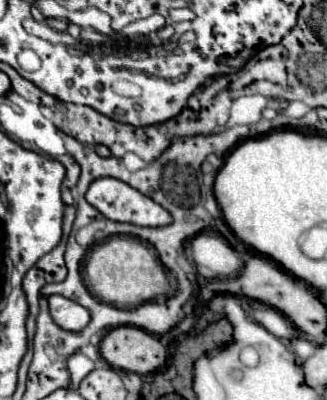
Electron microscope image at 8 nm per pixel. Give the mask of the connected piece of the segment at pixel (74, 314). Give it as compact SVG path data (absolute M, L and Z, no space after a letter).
M53 294L49 298L49 310L53 320L63 328L63 330L71 330L71 332L79 332L89 324L89 310L83 308L81 304L61 296L61 294Z

